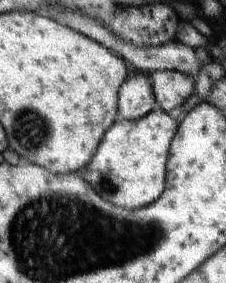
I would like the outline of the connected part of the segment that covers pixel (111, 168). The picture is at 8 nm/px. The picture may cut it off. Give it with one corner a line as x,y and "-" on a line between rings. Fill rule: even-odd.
161,108
137,120
118,118
103,135
91,162
76,172
105,202
123,210
153,204
165,190
166,162
177,121

